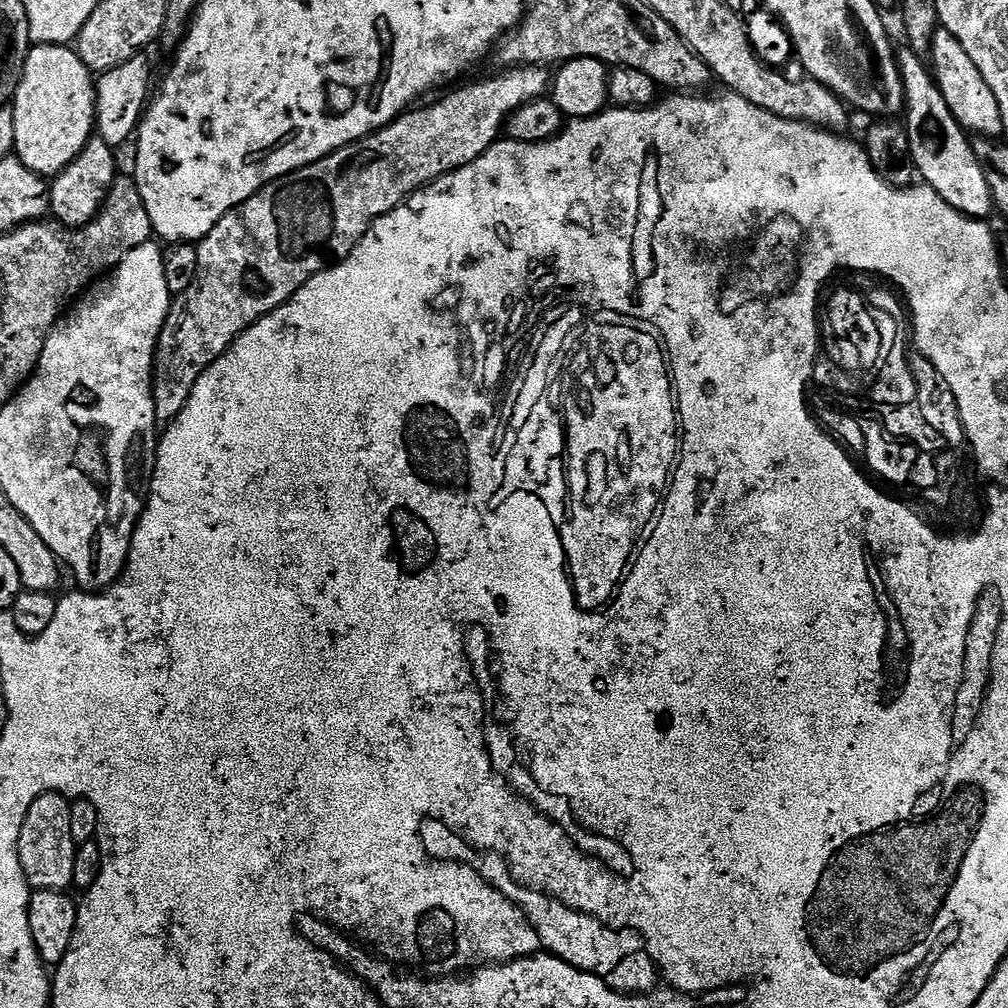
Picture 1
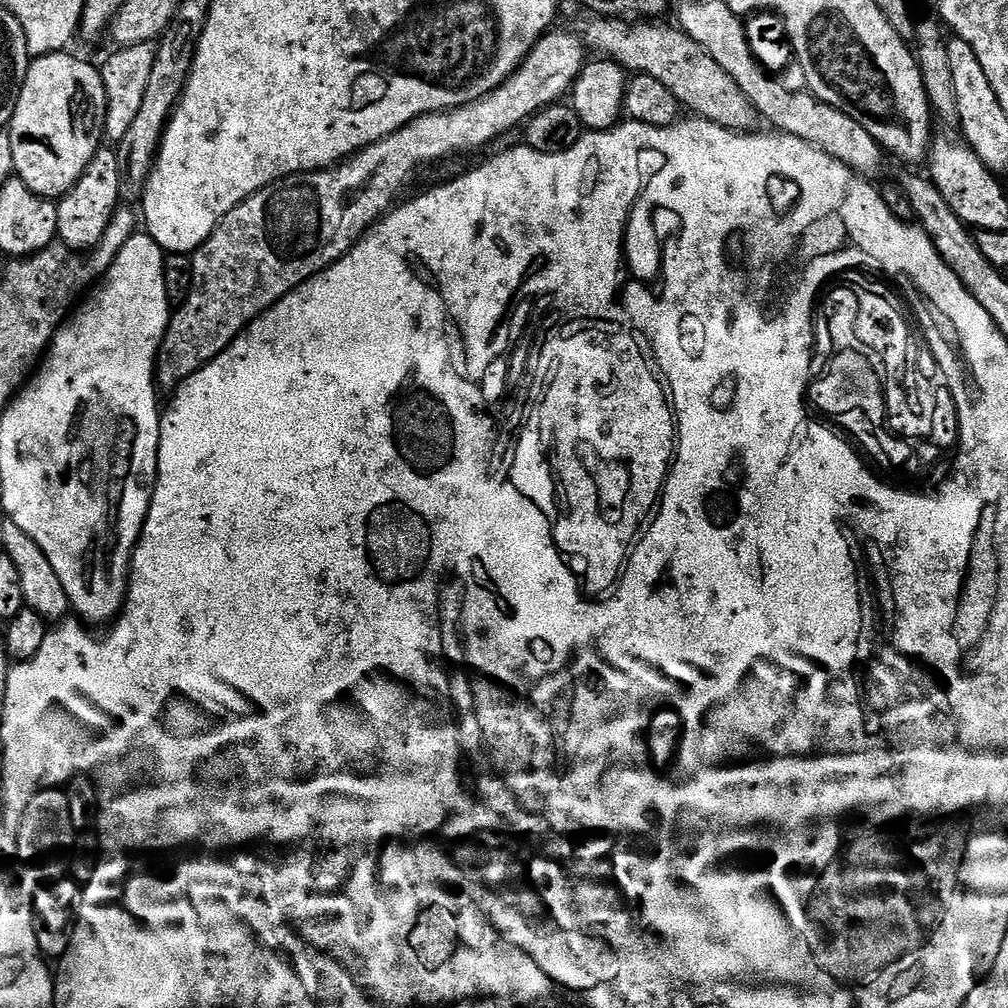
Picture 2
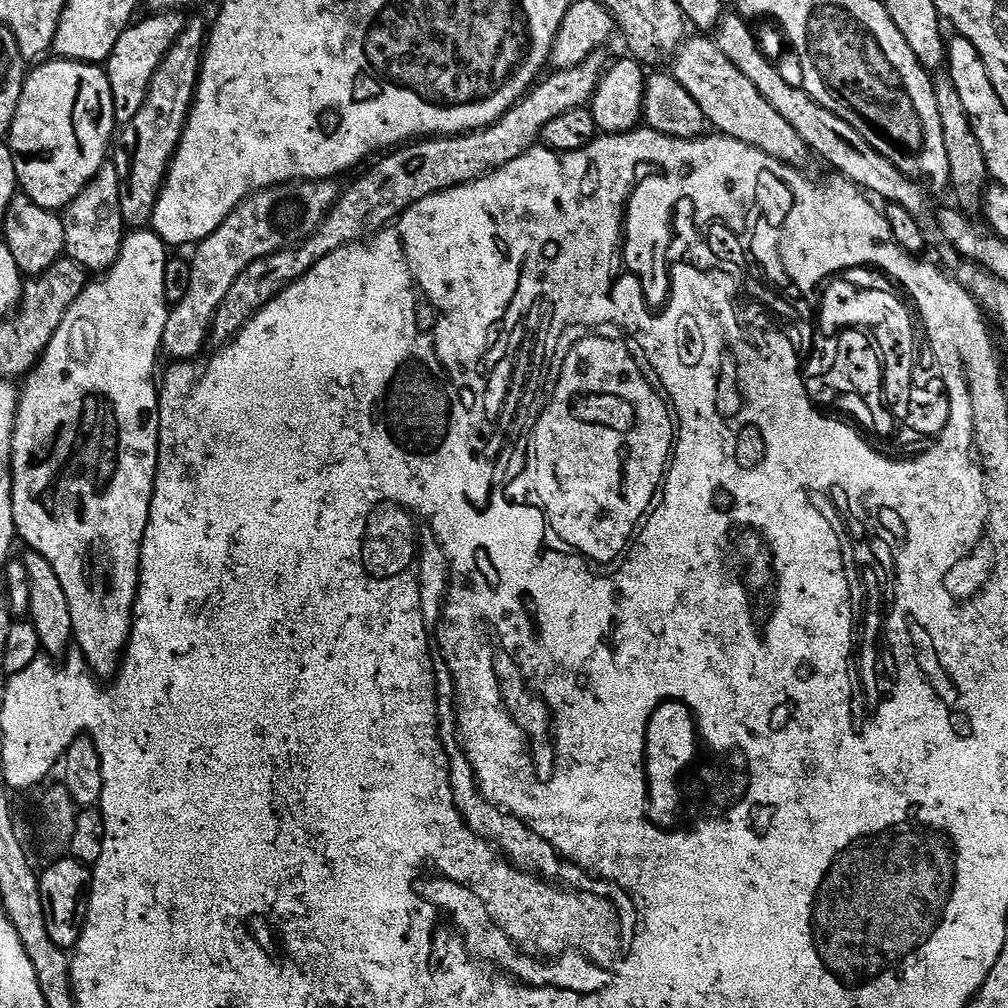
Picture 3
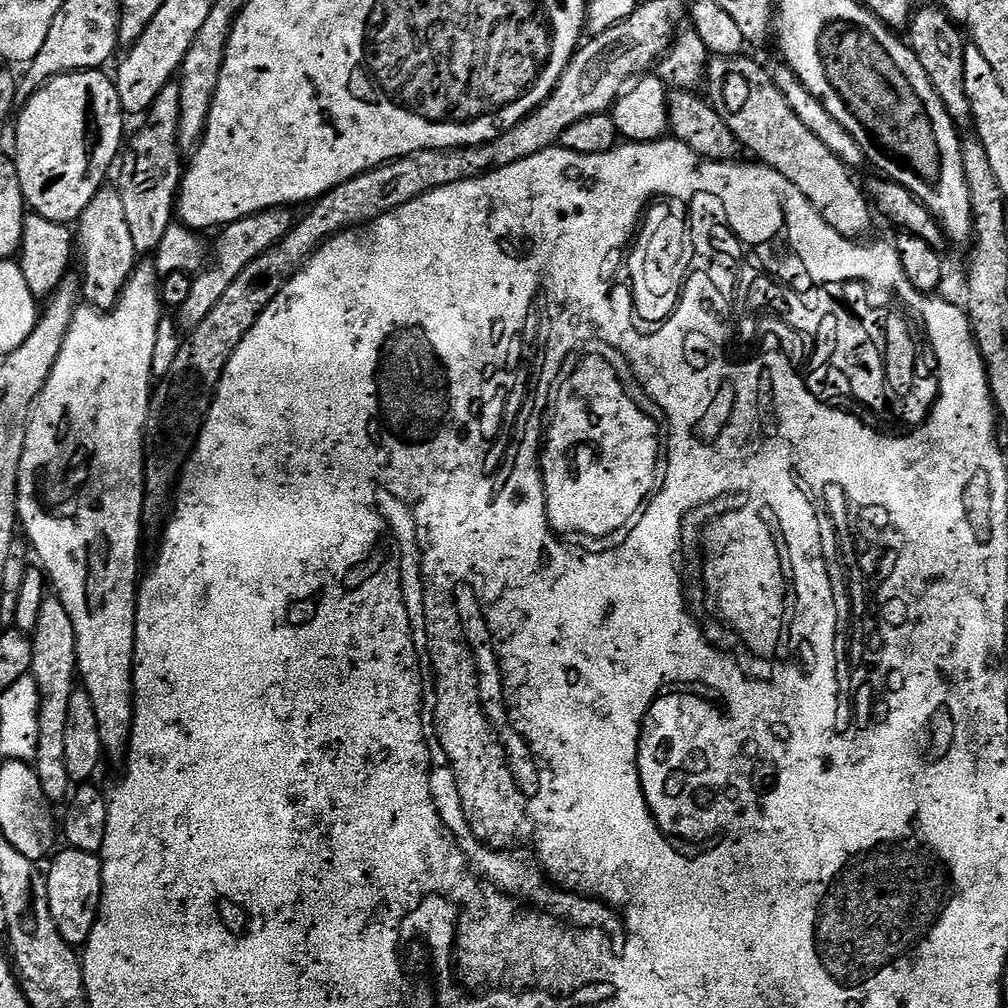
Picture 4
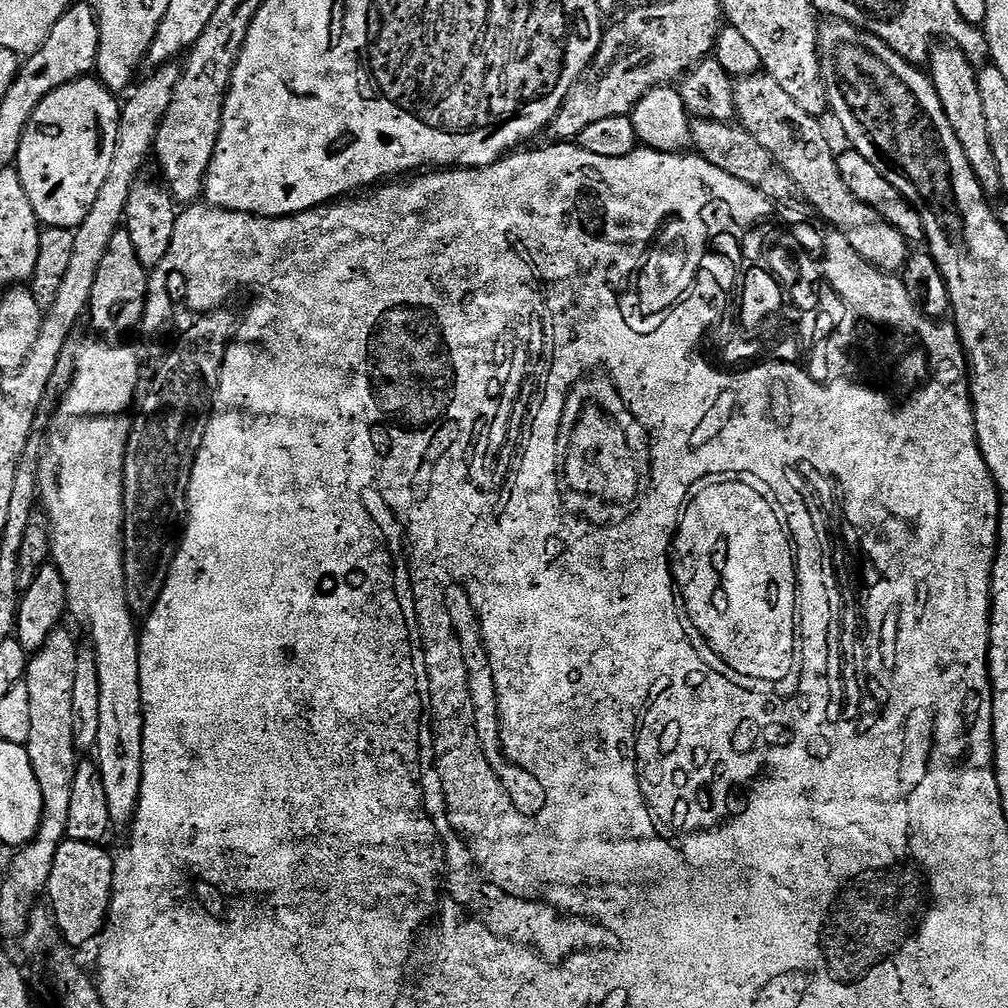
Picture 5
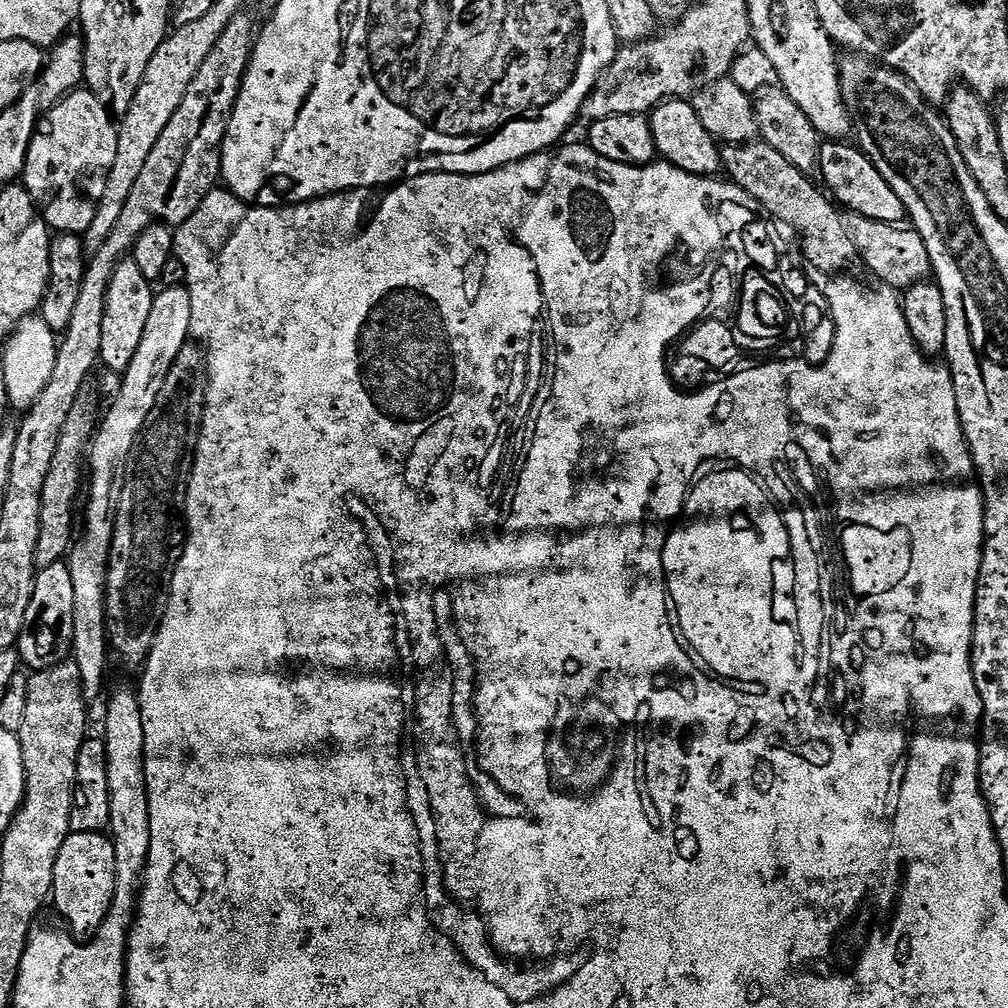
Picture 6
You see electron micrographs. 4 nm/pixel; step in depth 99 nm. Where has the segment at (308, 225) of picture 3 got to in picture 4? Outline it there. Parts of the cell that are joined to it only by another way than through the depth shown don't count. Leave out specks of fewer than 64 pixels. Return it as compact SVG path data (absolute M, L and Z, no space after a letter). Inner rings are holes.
M287 207L268 208L265 212L257 212L255 216L247 216L238 222L227 225L217 235L221 236L216 240L216 253L213 256L211 253L210 263L207 267L192 276L190 298L186 298L186 302L182 302L182 306L178 310L180 324L184 330L196 328L198 322L202 322L202 318L206 318L206 314L210 314L210 310L214 310L218 298L222 298L222 294L226 294L226 286L230 286L230 282L234 282L234 278L238 278L238 274L242 274L246 265L254 262L254 258L258 258L263 252L270 251L294 227L294 219L292 220L292 216L288 212L291 211Z

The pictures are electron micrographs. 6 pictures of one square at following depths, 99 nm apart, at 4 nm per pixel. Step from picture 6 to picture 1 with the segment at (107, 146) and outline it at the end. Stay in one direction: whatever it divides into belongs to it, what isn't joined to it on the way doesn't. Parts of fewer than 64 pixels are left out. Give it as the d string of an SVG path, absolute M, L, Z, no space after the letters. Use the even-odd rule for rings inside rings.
M38 44L28 49L24 63L24 77L11 105L14 114L14 155L30 170L45 178L55 178L62 169L92 139L96 127L96 80L88 67L80 61L80 56L71 47L62 44Z

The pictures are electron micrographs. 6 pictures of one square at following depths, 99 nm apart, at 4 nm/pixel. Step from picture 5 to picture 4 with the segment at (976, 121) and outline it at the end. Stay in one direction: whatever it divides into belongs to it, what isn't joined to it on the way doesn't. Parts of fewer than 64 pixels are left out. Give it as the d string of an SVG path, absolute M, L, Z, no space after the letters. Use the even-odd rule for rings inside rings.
M920 6L913 11L912 18L908 21L906 43L918 58L918 62L922 62L922 70L926 70L930 78L930 86L934 86L952 123L963 126L963 124L971 125L973 119L970 98L966 98L966 78L962 74L966 40L962 32L962 37L960 37L959 31L961 32L961 29L957 27L947 12L936 6L933 8Z

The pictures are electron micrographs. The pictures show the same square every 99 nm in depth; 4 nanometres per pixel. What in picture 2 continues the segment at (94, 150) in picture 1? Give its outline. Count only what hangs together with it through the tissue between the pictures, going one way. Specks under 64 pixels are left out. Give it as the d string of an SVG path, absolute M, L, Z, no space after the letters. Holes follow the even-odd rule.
M102 146L96 151L94 158L90 158L90 166L86 166L82 178L78 178L76 185L66 195L59 197L56 204L58 210L56 234L59 243L81 250L93 248L102 238L102 234L106 234L106 226L110 226L110 218L121 204L118 154L115 147Z

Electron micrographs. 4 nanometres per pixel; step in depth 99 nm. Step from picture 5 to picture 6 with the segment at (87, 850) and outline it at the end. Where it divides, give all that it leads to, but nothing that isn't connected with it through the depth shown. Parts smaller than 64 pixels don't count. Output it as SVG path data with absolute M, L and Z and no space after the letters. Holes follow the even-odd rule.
M72 832L62 850L58 850L58 862L54 862L50 900L68 923L67 931L73 941L84 942L96 935L112 909L115 896L116 855L111 839L104 832Z

